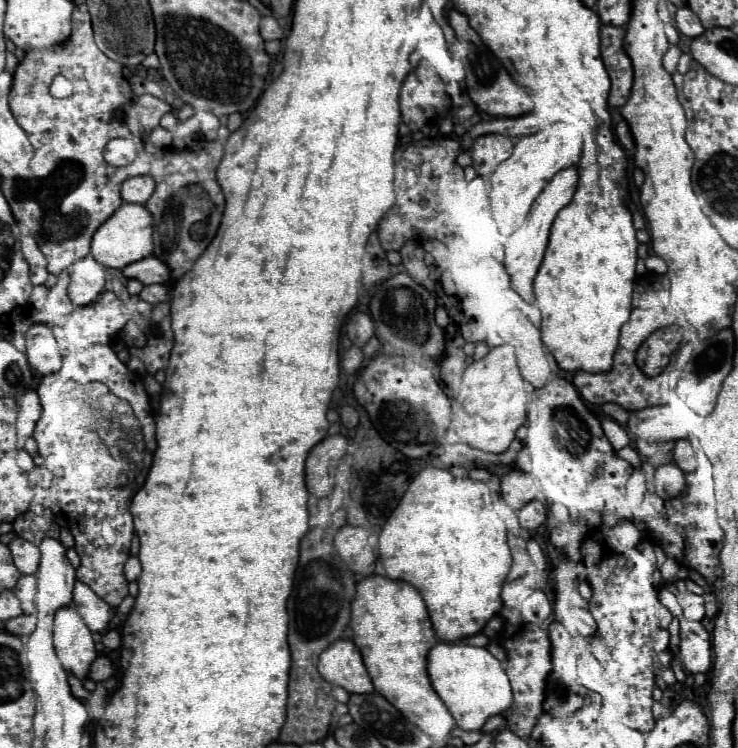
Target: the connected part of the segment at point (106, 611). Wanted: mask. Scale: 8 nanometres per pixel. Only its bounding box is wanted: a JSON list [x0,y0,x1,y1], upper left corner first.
[73,581,111,631]

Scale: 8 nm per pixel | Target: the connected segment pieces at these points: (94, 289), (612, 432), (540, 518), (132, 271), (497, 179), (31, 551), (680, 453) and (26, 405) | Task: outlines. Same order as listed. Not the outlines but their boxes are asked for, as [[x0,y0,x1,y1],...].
[[67,255,107,305],[597,415,629,449],[519,501,545,529],[123,257,169,285],[491,123,583,217],[9,535,39,573],[673,439,695,471],[17,389,41,437]]

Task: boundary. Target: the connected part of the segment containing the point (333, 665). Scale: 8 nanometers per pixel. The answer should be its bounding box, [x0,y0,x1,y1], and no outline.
[317,641,375,695]

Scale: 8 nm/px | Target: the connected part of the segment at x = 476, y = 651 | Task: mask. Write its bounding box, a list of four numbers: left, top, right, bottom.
[427,641,513,729]

